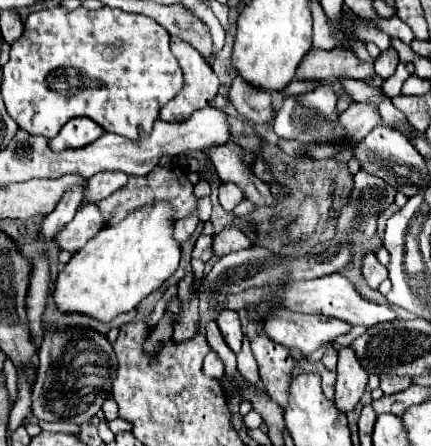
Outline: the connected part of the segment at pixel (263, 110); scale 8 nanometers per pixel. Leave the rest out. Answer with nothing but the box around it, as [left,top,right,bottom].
[229,77,273,123]

